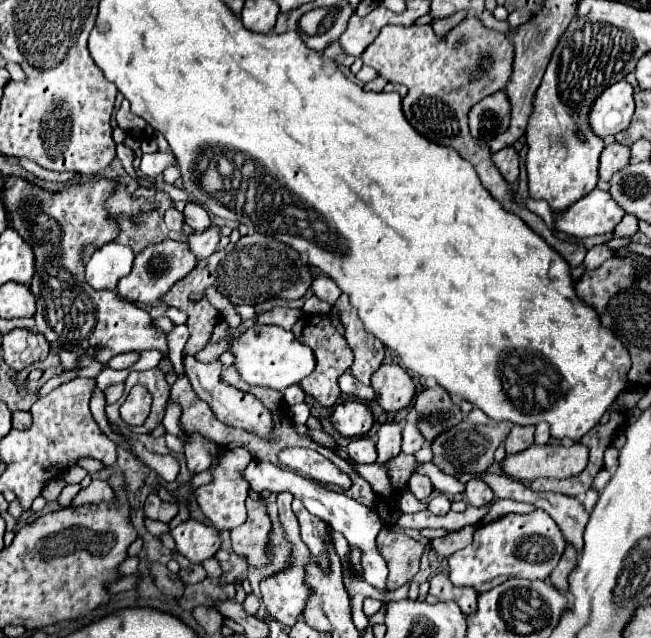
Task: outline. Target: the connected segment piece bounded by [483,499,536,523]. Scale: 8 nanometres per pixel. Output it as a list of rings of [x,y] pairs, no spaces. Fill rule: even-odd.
[[[511,499],[496,500],[491,504],[486,518],[484,517],[483,521],[490,523],[509,513],[528,514],[535,509],[534,505],[513,501]]]

